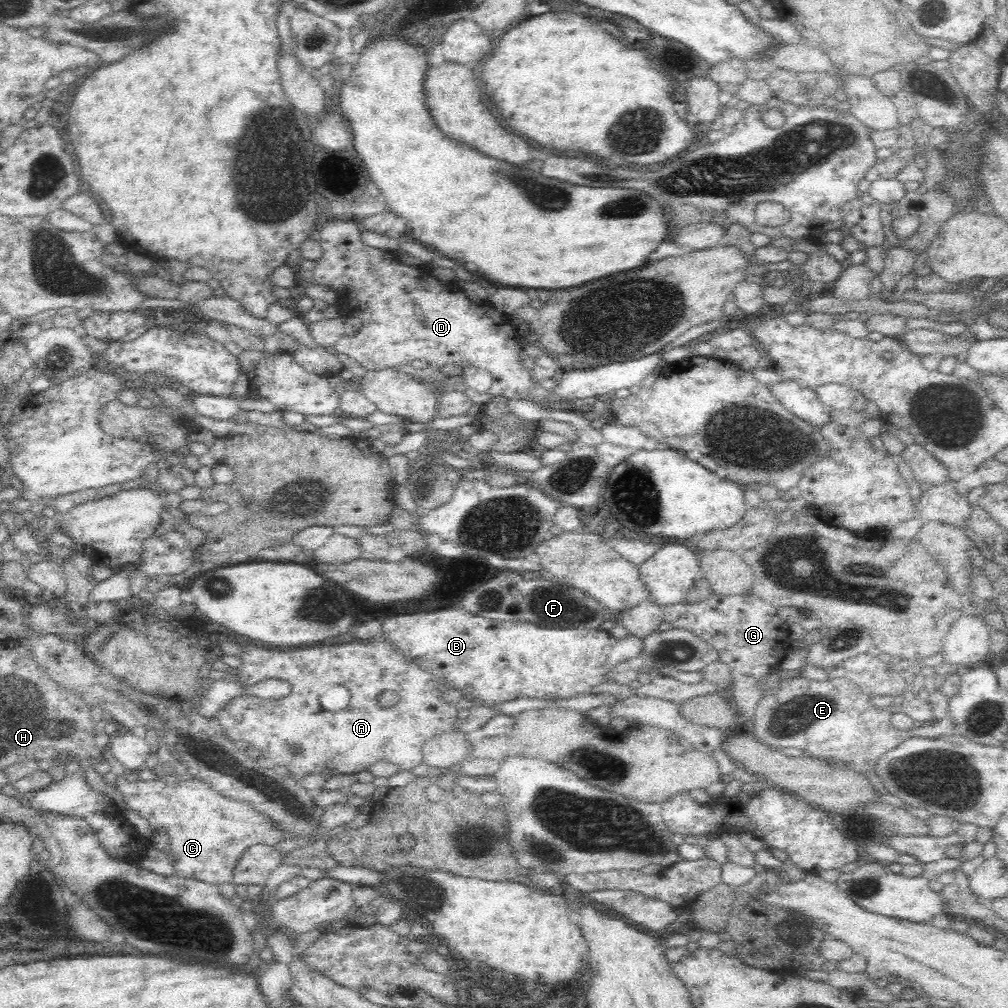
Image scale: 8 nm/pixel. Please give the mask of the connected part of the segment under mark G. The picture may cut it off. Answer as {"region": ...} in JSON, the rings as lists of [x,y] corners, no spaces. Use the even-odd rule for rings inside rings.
{"region":[[[710,592],[703,600],[697,603],[682,602],[662,608],[662,621],[668,622],[672,628],[690,630],[700,636],[714,647],[718,653],[718,660],[726,664],[731,671],[731,682],[733,682],[733,709],[738,717],[738,724],[743,724],[744,731],[750,731],[753,718],[760,702],[760,696],[756,693],[754,682],[765,673],[772,673],[779,666],[780,660],[784,658],[791,643],[788,632],[788,623],[776,616],[776,608],[764,604],[762,599],[752,595],[723,595]]]}

